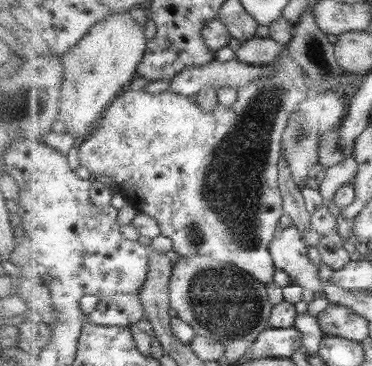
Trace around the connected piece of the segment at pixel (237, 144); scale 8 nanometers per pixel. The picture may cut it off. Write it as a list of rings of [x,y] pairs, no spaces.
[[[287,47],[277,61],[280,68],[276,74],[262,78],[258,82],[250,82],[248,86],[238,88],[238,100],[232,106],[224,106],[224,104],[216,104],[214,112],[204,112],[204,108],[197,101],[190,102],[186,96],[174,94],[170,90],[166,92],[148,92],[148,90],[130,90],[126,89],[115,102],[108,107],[103,118],[96,125],[90,138],[78,145],[80,165],[85,167],[92,175],[104,175],[116,182],[119,192],[129,204],[133,206],[137,212],[145,212],[156,218],[162,229],[162,235],[172,239],[173,250],[172,255],[175,258],[196,257],[196,255],[208,256],[220,262],[232,263],[236,268],[240,268],[254,276],[262,284],[270,284],[274,282],[274,272],[276,265],[270,252],[270,242],[274,240],[274,234],[280,227],[280,218],[285,215],[283,205],[283,192],[279,183],[279,163],[283,152],[284,131],[288,127],[288,119],[292,112],[298,109],[298,104],[304,101],[306,97],[313,93],[306,86],[306,70],[302,68],[292,58],[290,48]]]

